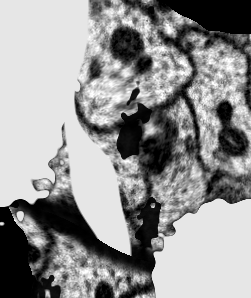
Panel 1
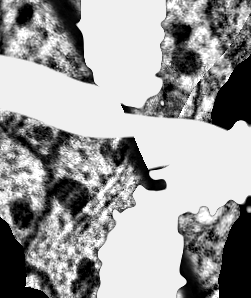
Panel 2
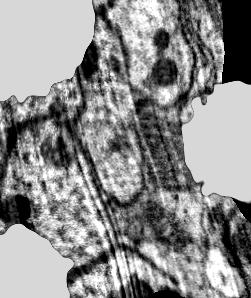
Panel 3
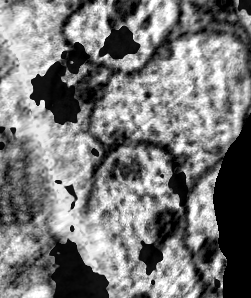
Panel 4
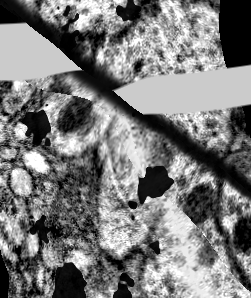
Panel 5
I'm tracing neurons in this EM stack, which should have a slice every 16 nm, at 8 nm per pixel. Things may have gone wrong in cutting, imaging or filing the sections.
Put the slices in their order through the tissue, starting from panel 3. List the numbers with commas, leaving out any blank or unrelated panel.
3, 2, 1, 4, 5

